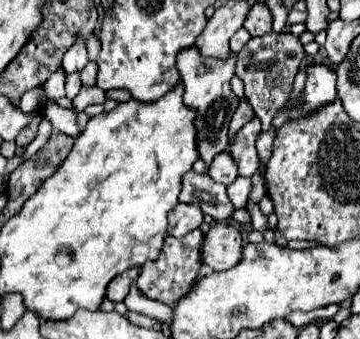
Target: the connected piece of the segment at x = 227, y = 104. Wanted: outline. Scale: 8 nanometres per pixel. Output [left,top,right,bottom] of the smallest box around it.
[176,47,240,165]

